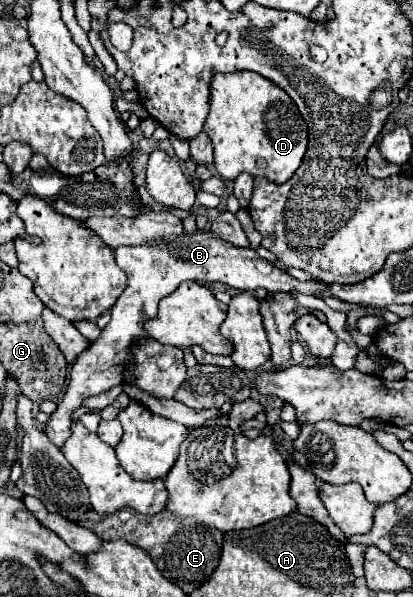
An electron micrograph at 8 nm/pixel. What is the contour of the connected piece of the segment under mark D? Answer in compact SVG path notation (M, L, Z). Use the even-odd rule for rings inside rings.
M237 71L237 73L217 73L211 81L211 111L205 121L203 131L211 137L215 147L215 169L223 179L235 179L239 173L249 173L253 177L265 177L273 183L285 183L293 177L301 165L307 151L307 125L293 103L293 99L275 83L259 73Z

